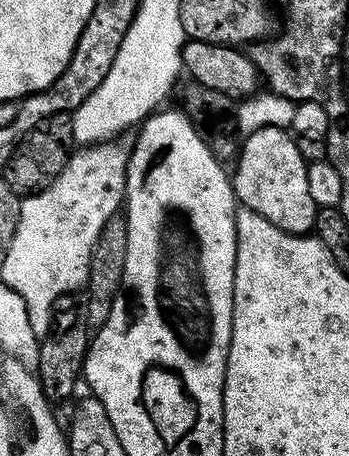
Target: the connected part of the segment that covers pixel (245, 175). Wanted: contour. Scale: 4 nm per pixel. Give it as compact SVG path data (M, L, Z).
M263 128L249 132L243 137L240 158L236 161L230 179L237 201L243 207L262 214L284 232L308 234L315 229L318 209L314 198L310 198L306 182L308 164L300 153L299 146L301 147L283 128Z

